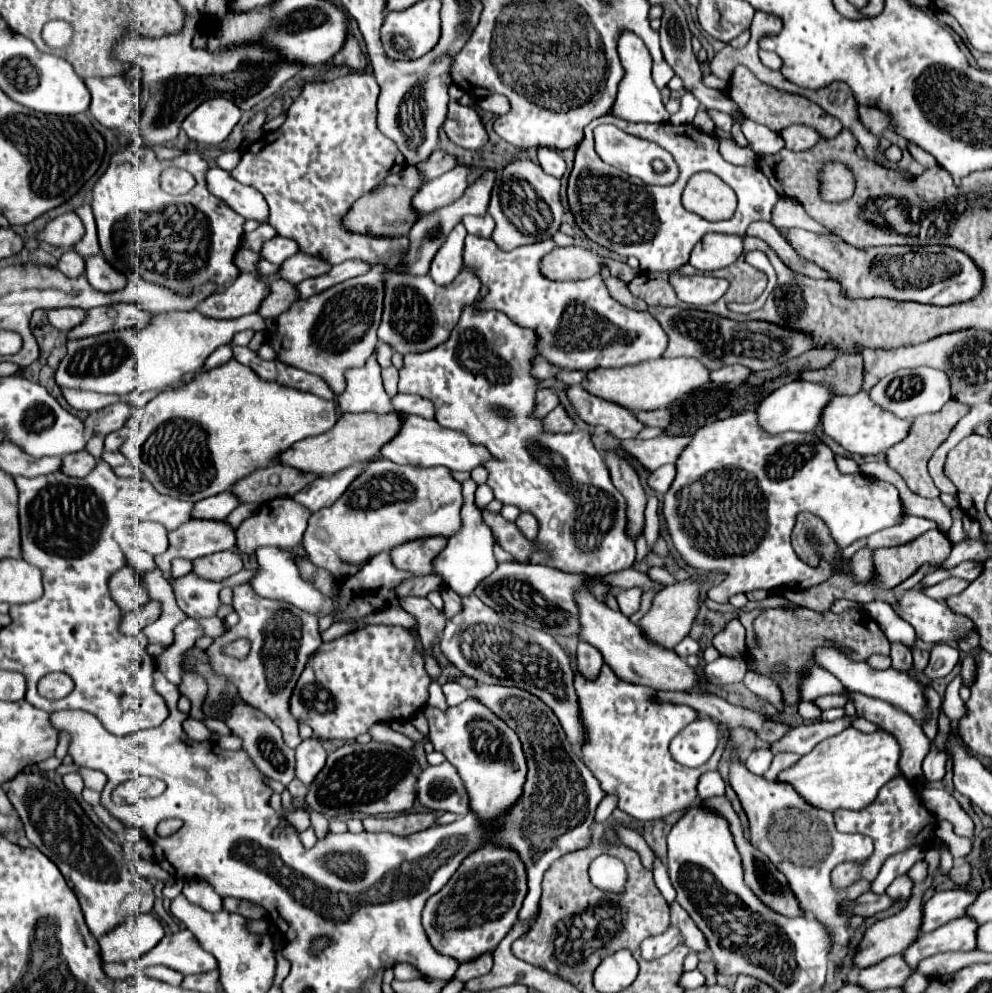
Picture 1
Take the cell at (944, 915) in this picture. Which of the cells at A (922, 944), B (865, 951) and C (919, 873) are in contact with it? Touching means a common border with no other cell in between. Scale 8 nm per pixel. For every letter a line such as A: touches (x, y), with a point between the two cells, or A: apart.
A: touches (943, 924)
B: touches (922, 918)
C: apart

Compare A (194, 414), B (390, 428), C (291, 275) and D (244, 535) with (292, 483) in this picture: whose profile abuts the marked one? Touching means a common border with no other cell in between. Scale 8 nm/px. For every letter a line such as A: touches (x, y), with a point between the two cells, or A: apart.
A: touches (248, 474)
B: touches (300, 468)
C: apart
D: touches (276, 498)

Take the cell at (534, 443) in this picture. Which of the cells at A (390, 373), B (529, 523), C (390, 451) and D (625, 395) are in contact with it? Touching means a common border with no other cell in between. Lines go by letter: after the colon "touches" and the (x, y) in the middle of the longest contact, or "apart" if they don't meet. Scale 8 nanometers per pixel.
A: touches (398, 381)
B: touches (535, 518)
C: touches (470, 439)
D: apart

